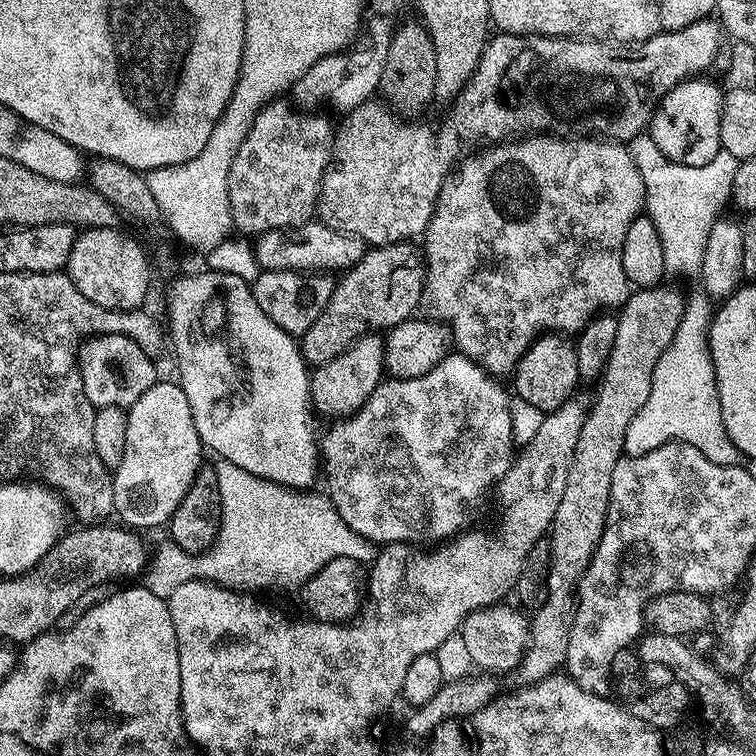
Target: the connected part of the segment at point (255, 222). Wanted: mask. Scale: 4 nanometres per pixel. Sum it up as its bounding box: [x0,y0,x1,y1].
[230,100,334,234]

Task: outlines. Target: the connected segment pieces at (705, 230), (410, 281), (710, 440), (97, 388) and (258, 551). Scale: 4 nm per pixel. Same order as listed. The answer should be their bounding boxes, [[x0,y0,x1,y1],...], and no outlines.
[[626,138,738,273],[302,242,426,365],[624,295,741,466],[80,336,157,408],[146,459,377,598]]

